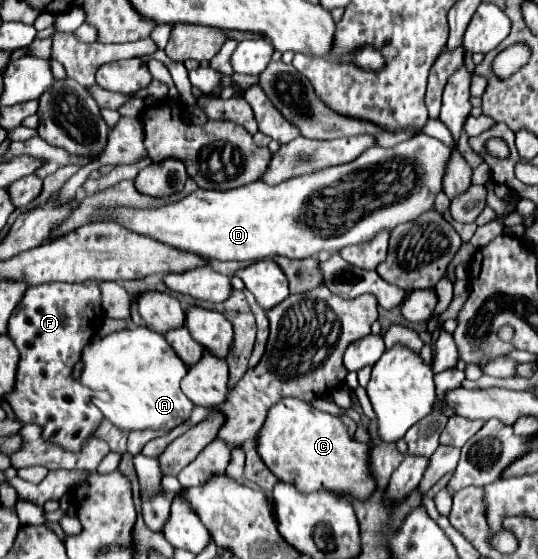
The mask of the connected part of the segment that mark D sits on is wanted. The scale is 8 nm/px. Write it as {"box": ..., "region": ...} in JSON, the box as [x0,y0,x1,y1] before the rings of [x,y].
{"box":[111,134,451,260],"region":[[[417,134],[393,148],[369,148],[351,164],[323,168],[315,174],[297,176],[285,180],[277,186],[269,186],[263,180],[253,184],[215,192],[215,190],[197,190],[181,202],[163,206],[163,208],[115,208],[111,210],[115,222],[137,232],[145,234],[153,240],[171,244],[179,250],[189,250],[193,254],[215,258],[215,260],[263,260],[273,256],[287,258],[309,258],[317,256],[321,250],[339,252],[345,246],[363,244],[373,240],[379,232],[391,232],[395,226],[411,222],[421,216],[421,212],[433,210],[433,200],[439,192],[443,192],[443,168],[447,166],[447,156],[451,156],[451,148],[437,138],[427,134]]]}

